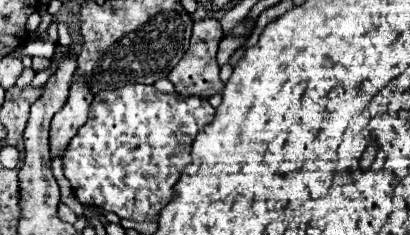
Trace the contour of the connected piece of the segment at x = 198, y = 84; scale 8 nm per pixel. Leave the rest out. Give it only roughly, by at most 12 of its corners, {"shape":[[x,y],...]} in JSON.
{"shape":[[216,18],[194,22],[168,80],[180,96],[222,94]]}

